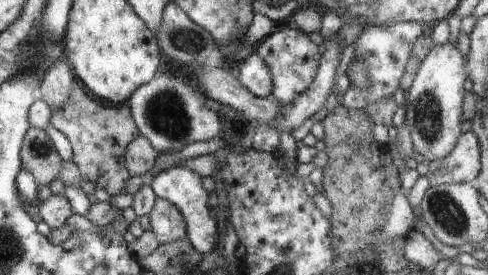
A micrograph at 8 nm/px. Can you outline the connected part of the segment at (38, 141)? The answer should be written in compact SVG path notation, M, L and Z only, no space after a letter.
M29 127L20 153L22 168L33 176L41 188L58 178L62 159L43 129Z

